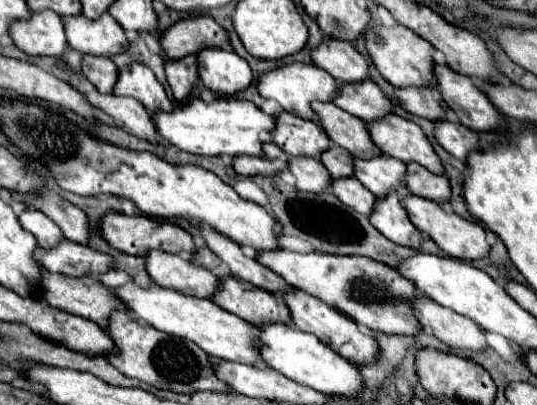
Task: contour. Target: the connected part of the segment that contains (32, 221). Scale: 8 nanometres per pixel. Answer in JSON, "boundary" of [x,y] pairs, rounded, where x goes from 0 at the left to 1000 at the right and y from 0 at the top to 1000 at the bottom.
{"boundary":[[[45,516],[34,531],[34,541],[45,556],[45,565],[52,565],[71,590],[71,605],[78,615],[104,610],[119,590],[119,580],[112,575],[112,560],[101,546],[93,546],[93,536],[86,536],[67,516]]]}

